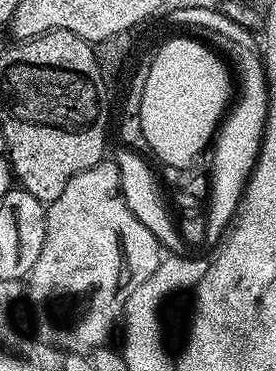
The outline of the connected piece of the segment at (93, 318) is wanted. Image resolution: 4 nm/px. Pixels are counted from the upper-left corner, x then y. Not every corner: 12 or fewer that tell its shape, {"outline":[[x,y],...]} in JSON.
{"outline":[[115,161],[49,201],[25,277],[39,341],[103,347],[164,249]]}

